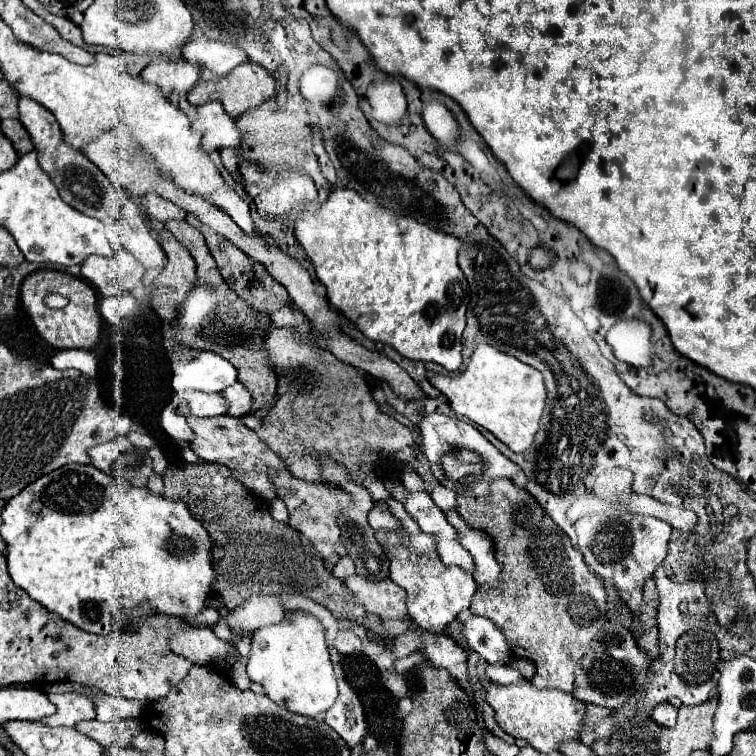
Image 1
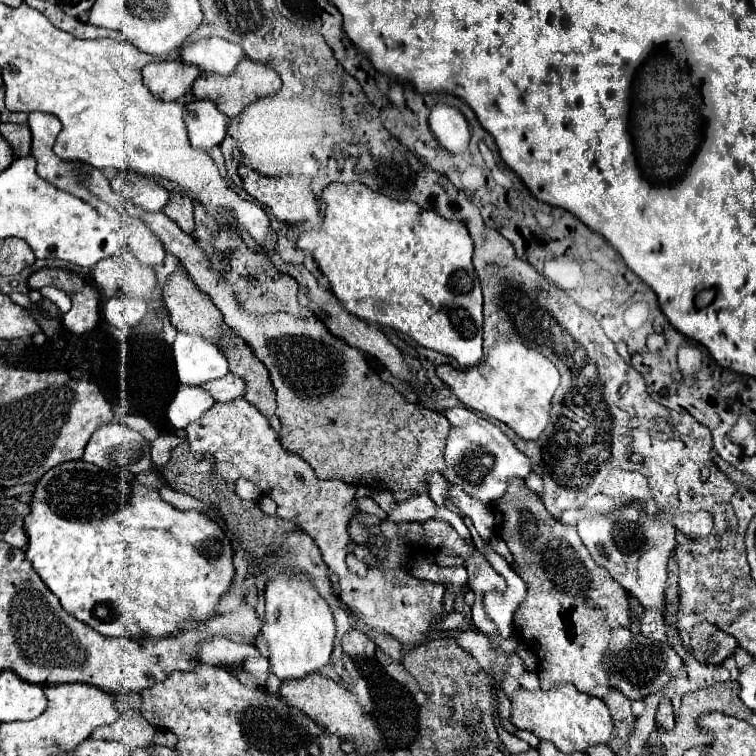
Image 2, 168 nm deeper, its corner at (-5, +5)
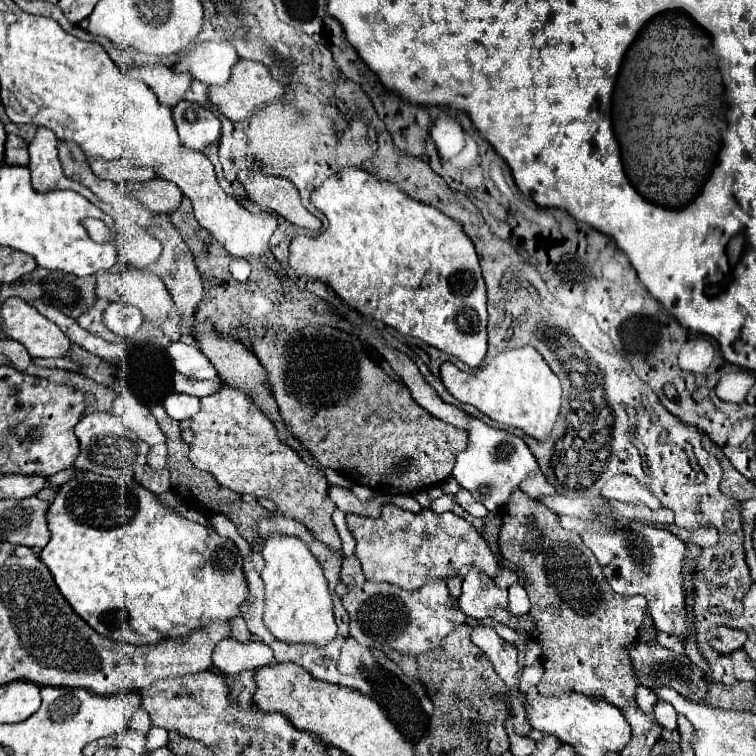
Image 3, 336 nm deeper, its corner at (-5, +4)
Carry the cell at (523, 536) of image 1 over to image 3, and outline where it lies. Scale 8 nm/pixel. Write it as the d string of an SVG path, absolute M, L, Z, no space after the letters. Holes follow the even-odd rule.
M515 488L511 500L501 510L501 532L499 532L499 550L505 560L513 562L525 574L525 590L531 598L529 616L533 618L533 640L537 640L543 648L541 664L545 674L539 682L539 692L543 696L557 696L569 690L597 696L607 700L617 708L625 708L637 688L637 680L631 670L629 646L637 638L637 630L645 618L647 600L643 596L623 598L613 592L607 584L603 570L593 556L593 552L583 544L581 536L569 530L563 530L555 512L551 512L539 500L529 498L525 492Z

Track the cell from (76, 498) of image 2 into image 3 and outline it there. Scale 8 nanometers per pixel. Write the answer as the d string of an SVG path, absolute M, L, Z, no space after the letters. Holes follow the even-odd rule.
M79 470L69 482L59 486L57 496L49 504L49 510L47 510L47 524L49 524L51 540L41 550L39 560L49 568L57 588L61 590L63 598L71 604L71 608L91 628L95 628L95 632L103 634L105 638L115 638L119 642L129 642L129 638L131 638L131 644L155 644L155 642L163 640L163 636L165 638L183 638L193 628L207 626L211 622L221 622L221 620L235 618L239 614L239 606L247 598L247 582L245 582L245 574L243 574L243 568L241 568L241 556L239 556L237 546L229 538L221 540L215 534L215 528L208 522L207 516L201 509L189 505L183 505L181 508L165 506L153 492L145 490L135 480L131 480L131 482L117 482L117 480L101 476L101 474Z

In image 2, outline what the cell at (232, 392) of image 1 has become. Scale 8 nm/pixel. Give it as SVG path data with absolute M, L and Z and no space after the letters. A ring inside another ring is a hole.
M227 373L223 379L213 379L213 381L207 381L201 385L215 401L231 401L231 399L237 399L237 397L243 397L243 391L245 391L245 383L243 379L239 379L237 375L233 373Z

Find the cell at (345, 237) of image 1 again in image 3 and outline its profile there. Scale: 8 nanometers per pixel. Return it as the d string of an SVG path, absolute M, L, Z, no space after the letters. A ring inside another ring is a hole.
M343 168L337 174L333 174L331 178L327 178L323 182L323 186L317 188L311 194L311 202L327 216L329 226L327 226L325 232L321 232L315 238L309 238L309 236L293 238L293 242L289 246L289 250L291 250L289 264L295 268L295 272L305 274L309 278L317 278L317 280L329 284L341 296L341 300L345 304L349 304L351 308L355 308L361 316L385 322L387 326L399 330L401 334L415 336L415 338L423 340L425 344L429 344L429 346L433 346L433 348L437 348L441 352L457 356L461 362L465 362L471 368L481 364L481 360L485 358L485 352L487 352L487 330L485 330L485 326L487 326L487 298L485 298L485 282L483 282L483 276L481 276L481 268L479 268L479 260L477 260L477 254L475 254L475 246L473 246L471 238L463 232L463 226L457 220L445 216L441 210L437 210L433 206L427 206L427 204L423 204L419 200L413 200L411 196L403 194L397 184L381 182L381 180L373 178L371 174L359 170L359 168Z

